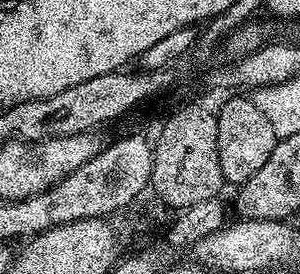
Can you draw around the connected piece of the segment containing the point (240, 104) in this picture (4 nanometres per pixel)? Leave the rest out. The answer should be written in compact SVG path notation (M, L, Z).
M239 94L231 98L231 100L221 101L220 107L217 109L218 125L216 126L216 150L220 154L220 170L222 171L222 179L227 185L240 186L244 182L248 182L248 178L252 178L252 174L256 174L256 170L260 170L260 166L264 166L264 162L268 162L268 158L272 155L272 150L277 146L279 137L276 130L272 130L272 122L268 122L268 114L264 114L264 110L260 110L257 99L251 98L249 95Z

